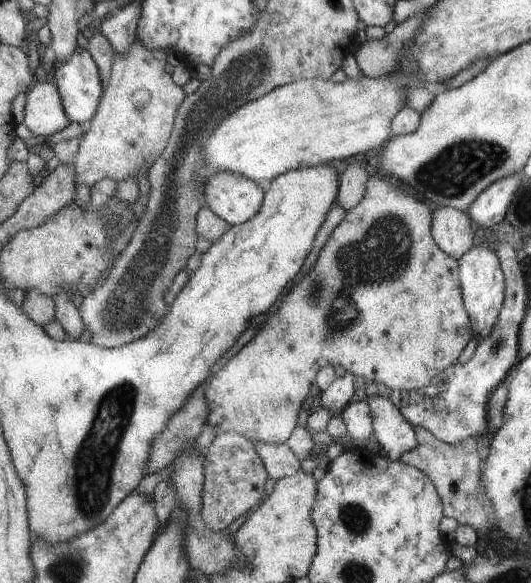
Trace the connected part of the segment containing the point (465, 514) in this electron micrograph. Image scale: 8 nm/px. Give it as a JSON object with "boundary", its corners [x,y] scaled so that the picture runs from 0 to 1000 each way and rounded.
{"boundary":[[[780,732],[776,739],[780,739],[780,750],[783,750],[783,767],[757,777],[750,784],[750,791],[780,801],[814,828],[821,849],[829,852],[832,887],[847,887],[863,897],[863,902],[881,901],[885,907],[904,911],[904,914],[915,914],[921,906],[927,911],[923,883],[911,877],[904,859],[900,859],[904,784],[896,775],[893,751],[866,753],[859,763],[847,763],[831,758],[791,732]]]}

